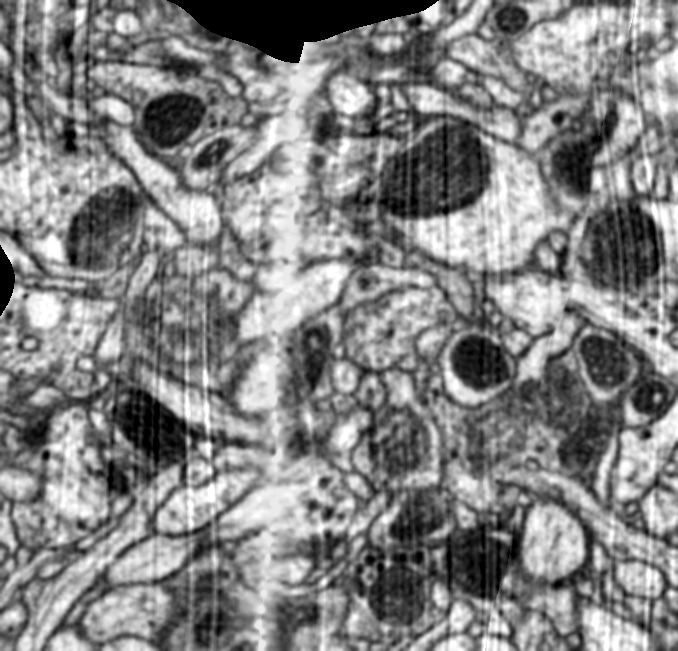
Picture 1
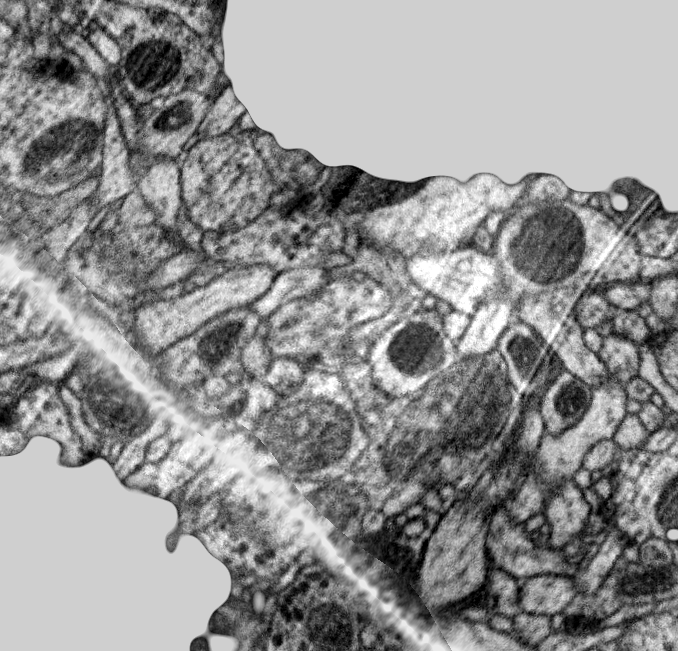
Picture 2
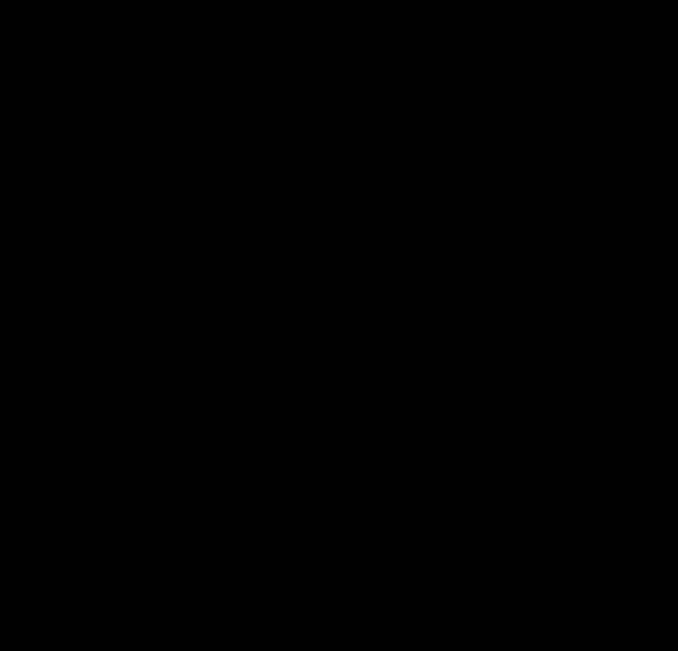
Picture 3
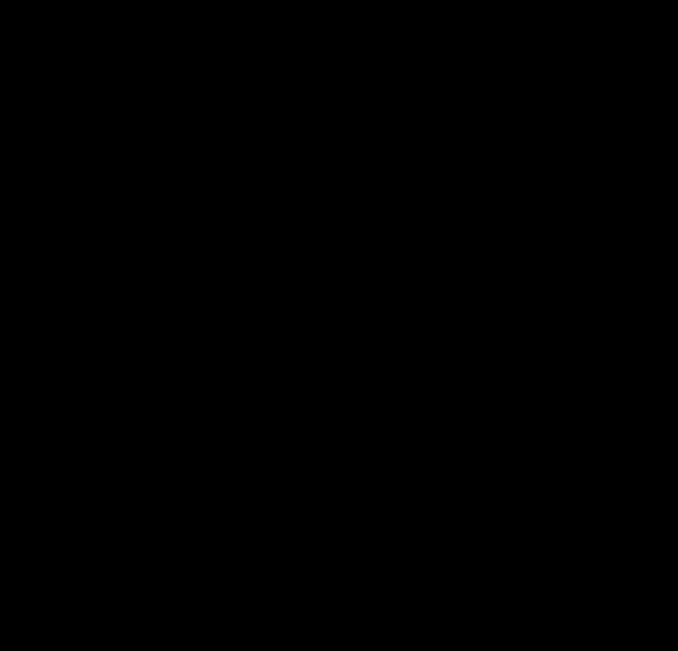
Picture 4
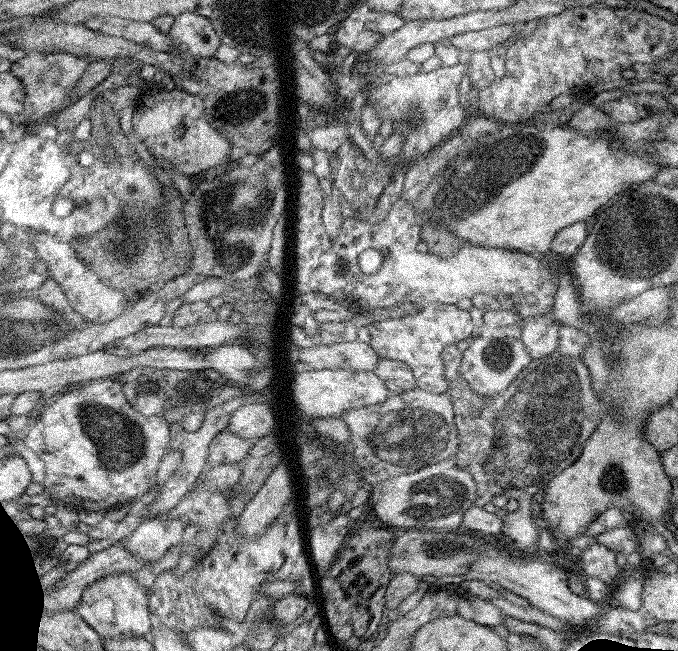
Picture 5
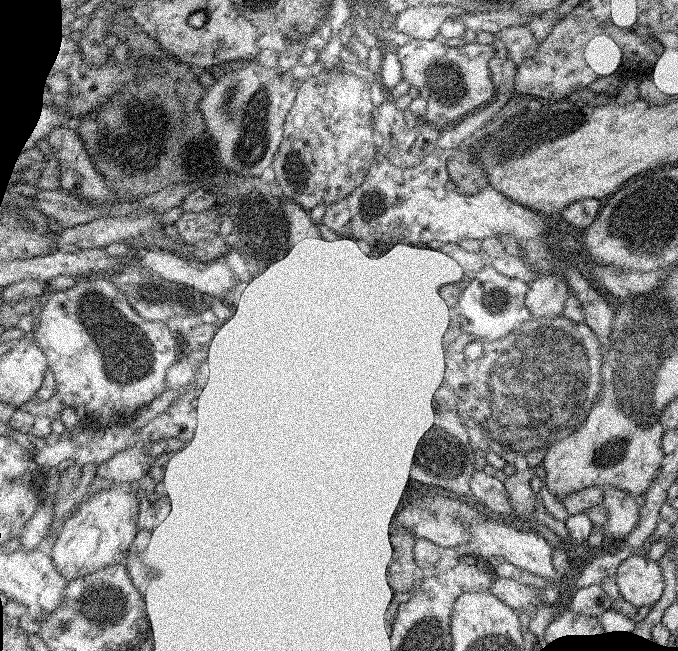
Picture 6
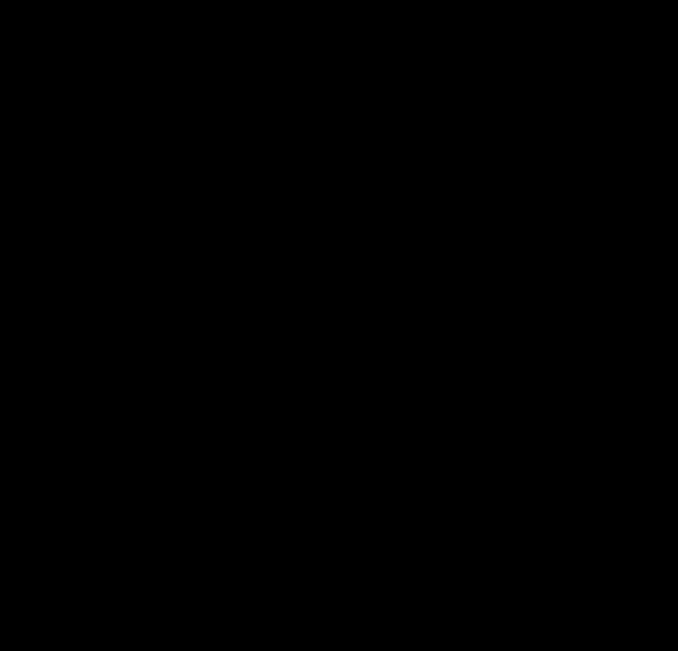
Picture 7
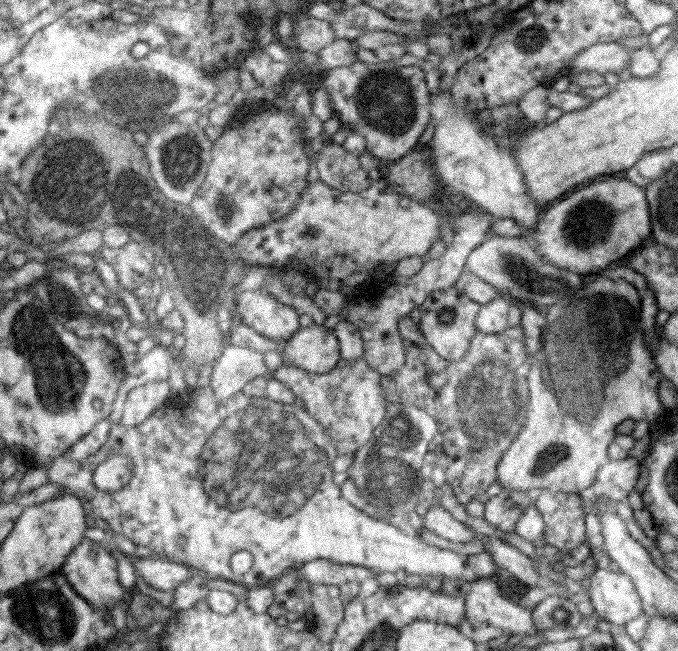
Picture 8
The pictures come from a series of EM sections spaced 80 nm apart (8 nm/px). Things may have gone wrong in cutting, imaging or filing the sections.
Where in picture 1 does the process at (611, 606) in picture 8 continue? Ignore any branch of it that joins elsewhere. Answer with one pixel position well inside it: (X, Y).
(635, 578)

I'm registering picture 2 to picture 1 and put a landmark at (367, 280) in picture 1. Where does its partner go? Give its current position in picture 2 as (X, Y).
(301, 278)

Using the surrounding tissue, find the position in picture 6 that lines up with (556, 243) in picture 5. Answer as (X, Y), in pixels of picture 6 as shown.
(572, 212)

